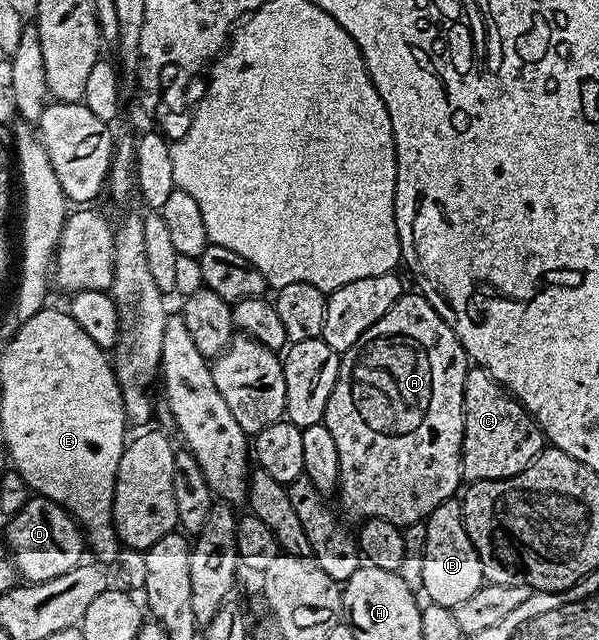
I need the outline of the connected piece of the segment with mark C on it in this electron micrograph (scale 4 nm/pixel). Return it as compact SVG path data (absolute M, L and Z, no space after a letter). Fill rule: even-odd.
M472 366L468 370L463 390L463 405L464 437L460 465L462 478L468 484L513 477L524 471L545 450L545 436L542 429L535 424L534 417L521 406L518 399L506 387L502 387L483 367Z

